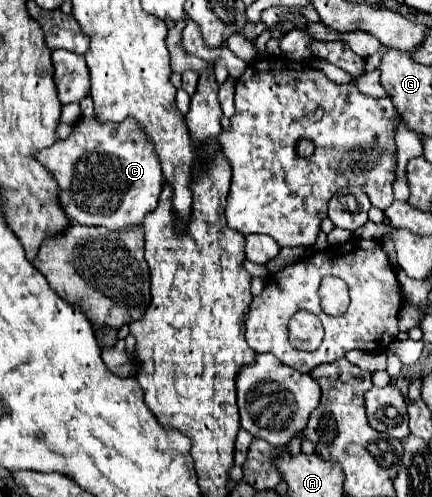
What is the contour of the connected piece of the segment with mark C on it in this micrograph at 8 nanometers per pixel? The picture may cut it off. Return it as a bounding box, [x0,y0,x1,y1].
[35,116,163,230]

